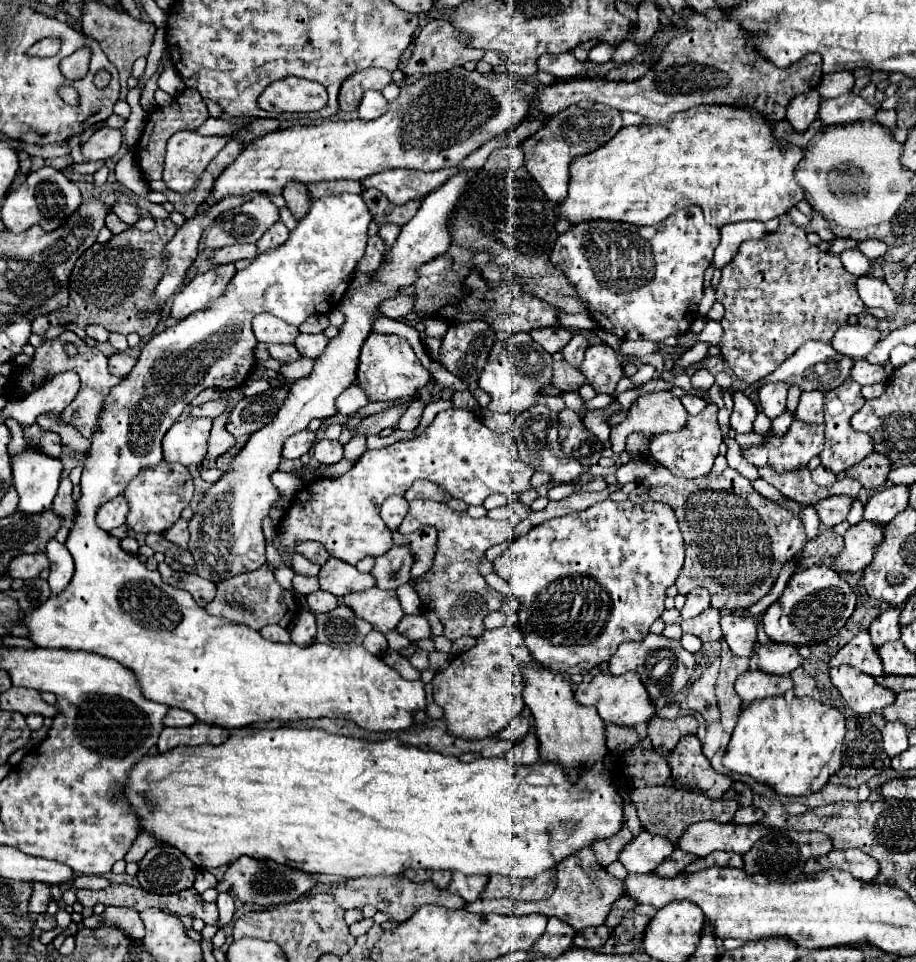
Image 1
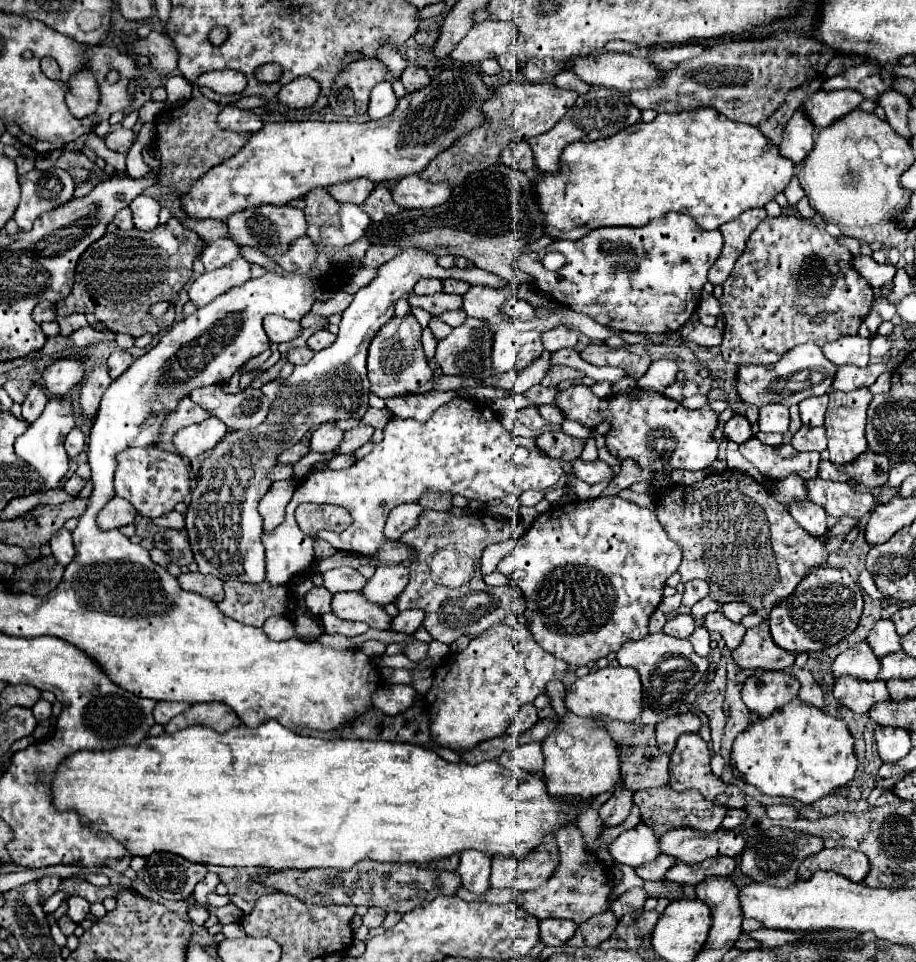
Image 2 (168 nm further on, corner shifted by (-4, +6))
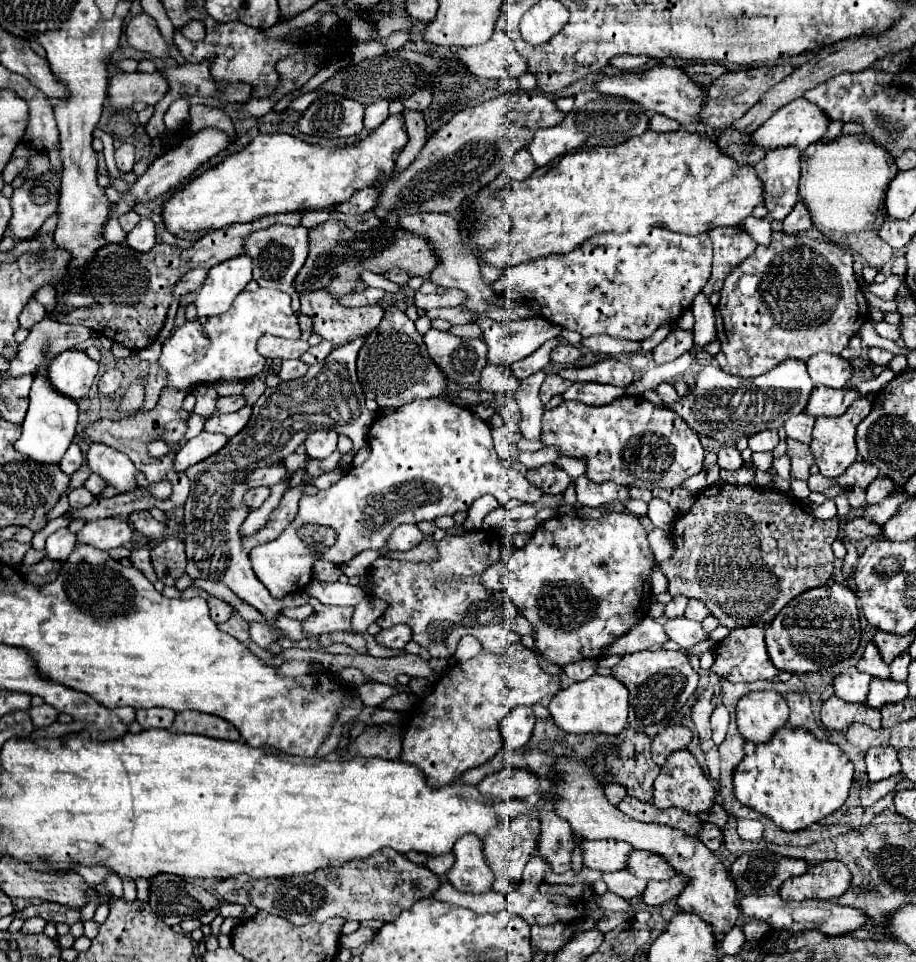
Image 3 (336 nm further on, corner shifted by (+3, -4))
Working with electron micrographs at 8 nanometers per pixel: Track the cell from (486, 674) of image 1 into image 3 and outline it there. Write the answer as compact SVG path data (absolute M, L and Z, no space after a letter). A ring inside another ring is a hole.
M519 642L511 644L505 654L483 650L479 658L467 662L465 666L457 666L457 668L453 666L447 674L443 674L439 682L435 684L433 692L425 698L425 702L421 700L419 708L415 710L411 718L409 732L405 732L403 736L401 760L421 768L429 784L433 786L445 786L445 784L457 782L465 770L475 768L477 764L483 764L485 760L491 760L497 754L497 750L503 748L503 736L501 736L499 726L511 708L533 706L537 702L545 702L553 698L559 690L561 690L561 674L553 676L545 672L537 656L533 654L533 650L525 648L523 644Z

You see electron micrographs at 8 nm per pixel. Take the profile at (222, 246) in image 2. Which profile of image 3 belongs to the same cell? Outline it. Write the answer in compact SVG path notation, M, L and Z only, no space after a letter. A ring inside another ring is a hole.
M195 268L195 270L187 272L187 274L177 282L175 296L183 296L183 294L187 294L187 292L197 290L197 288L205 282L207 274L209 274L209 270L207 270L207 268Z

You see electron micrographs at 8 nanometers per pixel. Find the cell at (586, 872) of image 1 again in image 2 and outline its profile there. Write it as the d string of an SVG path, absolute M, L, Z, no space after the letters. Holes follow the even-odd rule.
M568 824L568 826L564 826L564 830L558 830L556 842L558 842L558 852L560 852L560 862L544 886L540 886L536 890L528 890L528 892L512 890L512 888L502 888L502 890L490 888L488 892L480 894L480 896L472 894L460 886L460 890L456 890L456 896L466 902L482 900L488 904L506 904L506 902L520 904L522 898L526 896L526 910L530 914L534 914L536 918L540 918L540 920L544 920L544 918L564 920L566 918L566 920L574 920L576 924L586 922L594 914L606 912L606 908L610 908L608 896L610 896L614 884L610 882L606 866L596 858L596 854L586 852L586 848L582 846L582 834L576 828L576 824Z

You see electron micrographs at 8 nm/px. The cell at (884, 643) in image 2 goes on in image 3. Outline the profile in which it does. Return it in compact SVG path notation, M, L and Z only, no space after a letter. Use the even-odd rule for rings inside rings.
M869 642L865 652L863 652L863 658L857 662L857 670L861 672L867 672L871 676L877 676L877 678L889 678L889 666L881 660L881 654L879 654L879 648L875 646L875 642Z

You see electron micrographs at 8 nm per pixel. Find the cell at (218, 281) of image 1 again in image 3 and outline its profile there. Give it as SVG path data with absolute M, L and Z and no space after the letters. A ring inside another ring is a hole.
M241 254L225 260L209 270L205 284L195 294L195 308L199 316L217 316L227 312L235 296L251 282L251 260Z

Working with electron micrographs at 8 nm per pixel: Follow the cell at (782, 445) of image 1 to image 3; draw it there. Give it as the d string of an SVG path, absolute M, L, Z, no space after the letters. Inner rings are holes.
M787 440L787 456L791 460L791 476L807 480L809 478L809 468L815 462L813 460L813 452L811 446L805 442L797 442L797 440Z

